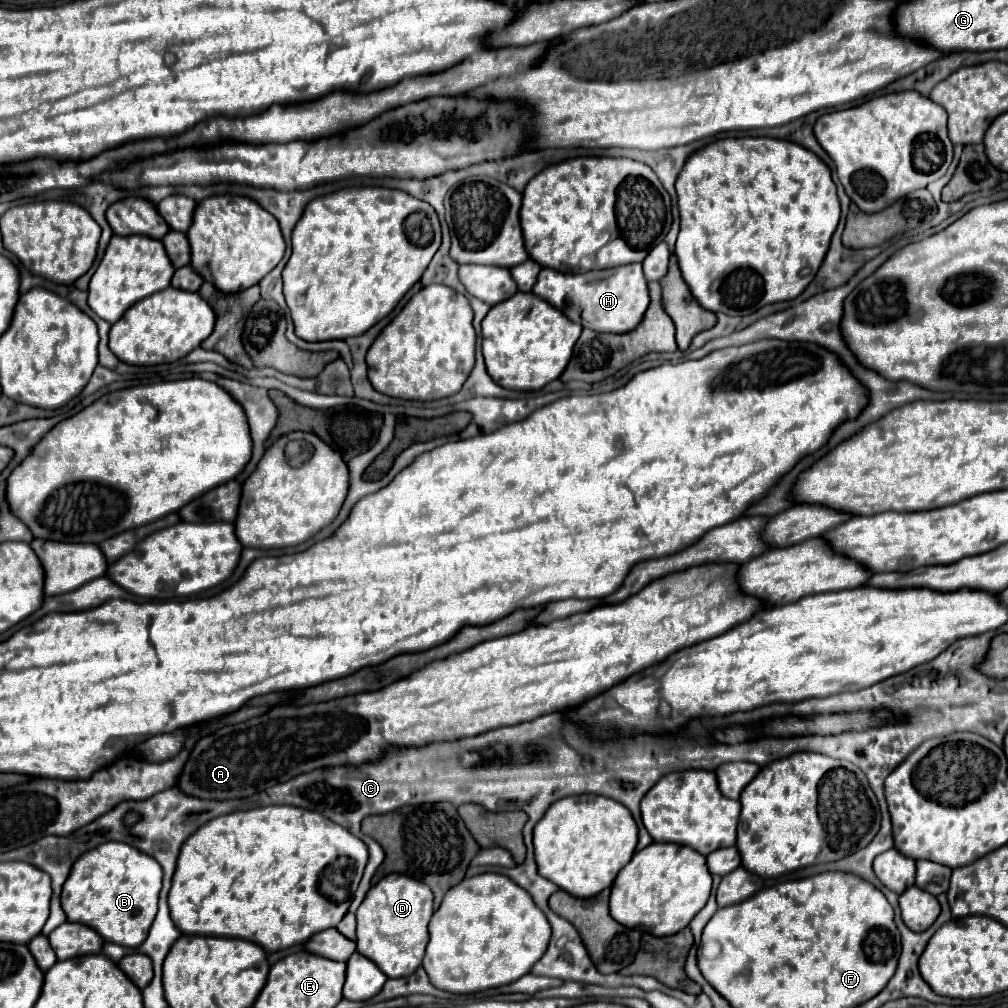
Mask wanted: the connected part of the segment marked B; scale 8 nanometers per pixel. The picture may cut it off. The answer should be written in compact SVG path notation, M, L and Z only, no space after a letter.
M105 842L73 864L69 880L63 884L61 906L69 922L89 924L107 942L137 948L145 942L155 920L161 878L163 870L149 854L125 842Z

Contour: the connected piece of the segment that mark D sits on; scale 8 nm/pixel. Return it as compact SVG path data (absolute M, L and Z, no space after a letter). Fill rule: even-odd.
M389 874L379 880L357 908L357 952L369 956L389 978L409 976L421 966L429 942L427 924L433 916L433 892L421 880Z

